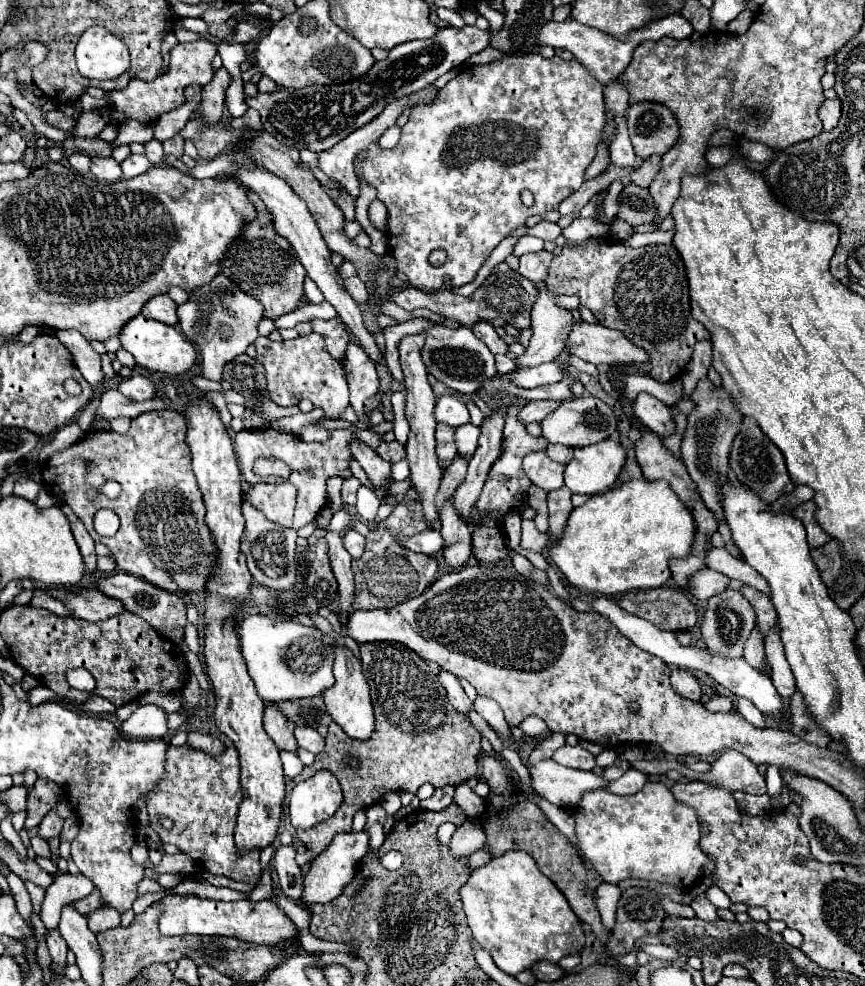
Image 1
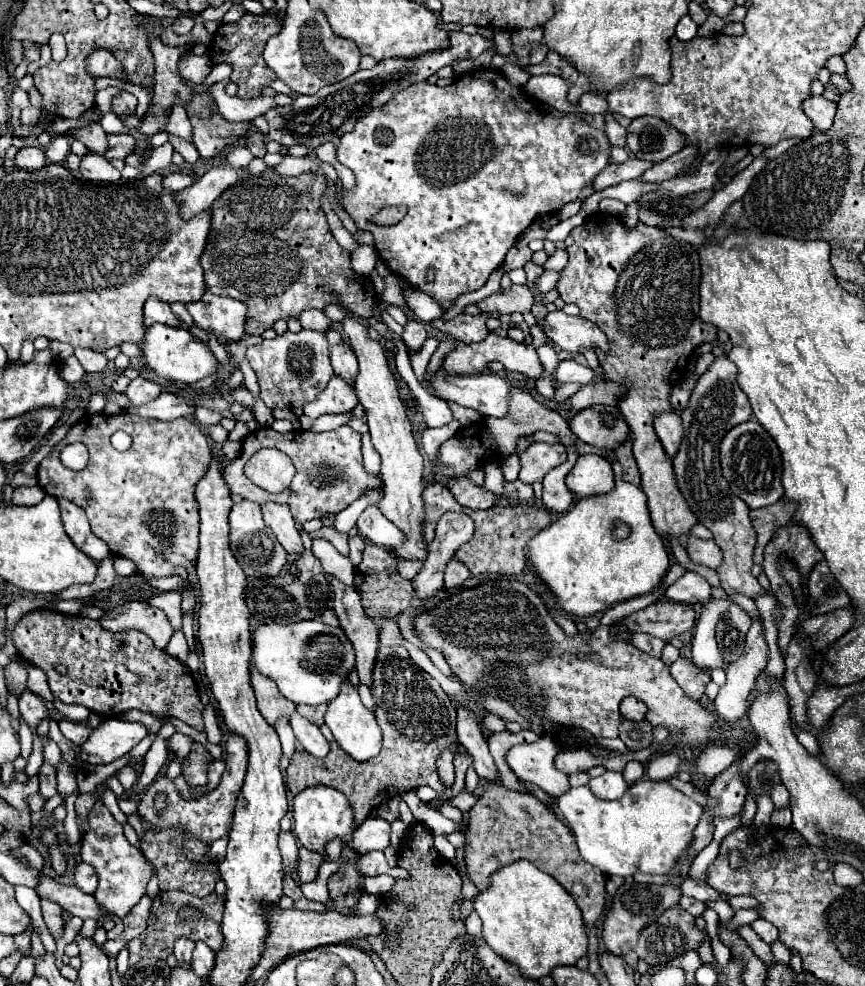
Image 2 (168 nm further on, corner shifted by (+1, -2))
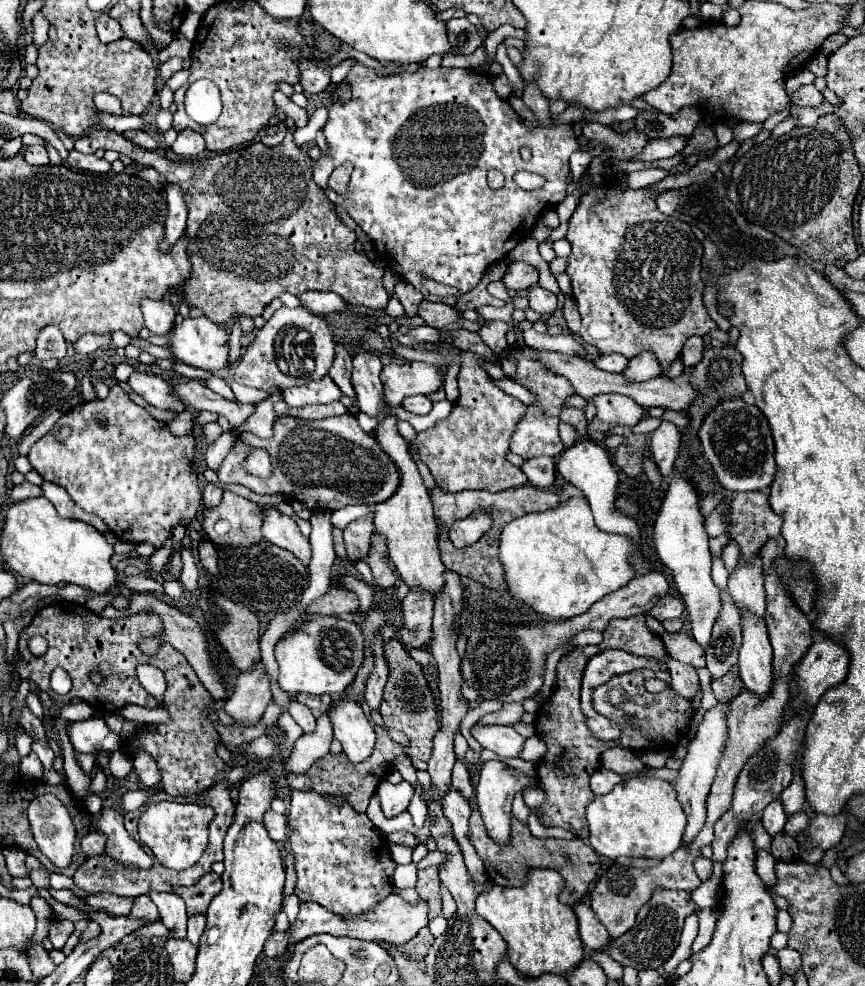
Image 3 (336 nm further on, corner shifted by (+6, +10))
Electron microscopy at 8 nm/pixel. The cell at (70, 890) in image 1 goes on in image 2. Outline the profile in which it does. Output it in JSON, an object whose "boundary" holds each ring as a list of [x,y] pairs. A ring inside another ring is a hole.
{"boundary":[[[81,862],[77,864],[75,868],[75,884],[87,892],[87,894],[93,894],[95,888],[97,888],[97,874],[95,874],[95,868],[91,868],[89,864]]]}

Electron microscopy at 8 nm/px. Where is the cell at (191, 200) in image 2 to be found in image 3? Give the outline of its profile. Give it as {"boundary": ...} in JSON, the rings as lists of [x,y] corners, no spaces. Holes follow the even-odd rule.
{"boundary":[[[166,184],[164,196],[168,202],[168,218],[166,218],[166,236],[162,242],[162,248],[170,248],[186,230],[186,196],[182,196],[182,188],[178,184]]]}

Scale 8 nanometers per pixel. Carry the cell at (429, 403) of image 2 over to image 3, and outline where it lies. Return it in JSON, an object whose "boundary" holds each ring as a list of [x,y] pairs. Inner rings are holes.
{"boundary":[[[408,396],[402,402],[402,408],[406,408],[412,414],[430,414],[432,400],[428,396]]]}

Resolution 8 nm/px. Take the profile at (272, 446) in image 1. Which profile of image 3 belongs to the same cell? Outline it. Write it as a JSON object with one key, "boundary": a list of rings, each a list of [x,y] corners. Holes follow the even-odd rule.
{"boundary":[[[352,414],[324,420],[302,420],[292,416],[276,418],[274,436],[268,440],[242,432],[216,474],[222,484],[242,484],[256,494],[282,494],[304,502],[312,512],[334,512],[350,504],[374,506],[394,494],[400,478],[392,460],[382,452],[372,434],[362,432],[356,416]],[[250,448],[266,448],[270,452],[274,464],[272,478],[260,480],[242,470],[242,460]]]}

